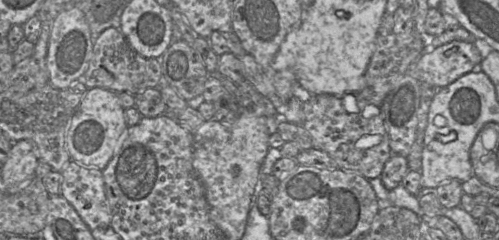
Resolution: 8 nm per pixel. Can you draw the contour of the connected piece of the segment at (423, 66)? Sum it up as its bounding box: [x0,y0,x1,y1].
[408,41,483,89]

